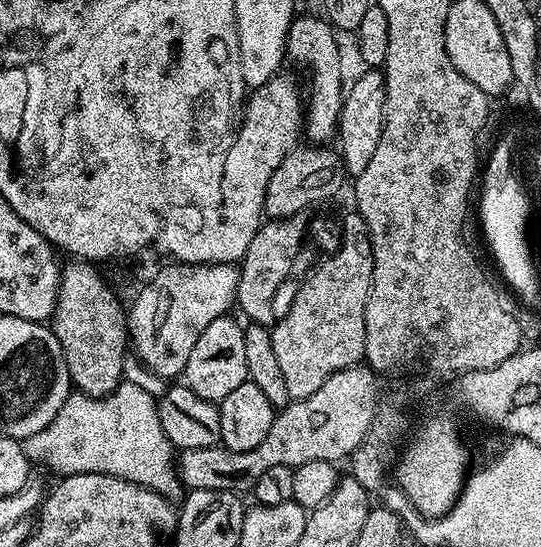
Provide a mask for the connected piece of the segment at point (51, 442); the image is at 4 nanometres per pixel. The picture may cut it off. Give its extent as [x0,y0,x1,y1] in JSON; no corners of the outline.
[23,380,182,499]

